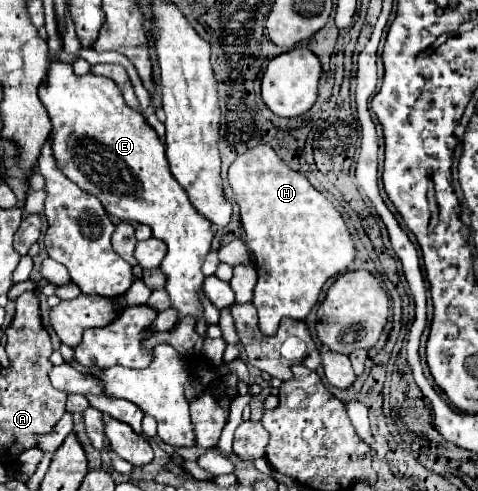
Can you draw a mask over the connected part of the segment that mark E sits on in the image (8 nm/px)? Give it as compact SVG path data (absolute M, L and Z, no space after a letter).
M55 58L49 60L47 78L39 86L39 100L45 106L49 120L51 120L49 138L51 138L53 158L55 158L57 168L67 178L71 178L81 190L97 196L101 204L105 206L107 214L117 216L119 220L125 220L125 222L147 224L153 230L153 236L167 244L167 254L161 262L161 270L167 278L165 290L171 298L171 306L179 314L177 322L181 322L187 316L195 320L203 318L201 264L213 242L213 224L201 214L197 214L197 210L193 210L185 190L173 180L173 174L169 172L169 166L167 166L167 158L163 154L165 148L157 132L147 124L141 112L125 104L121 90L113 84L111 78L95 76L91 72L79 76L73 72L71 64L55 60Z

